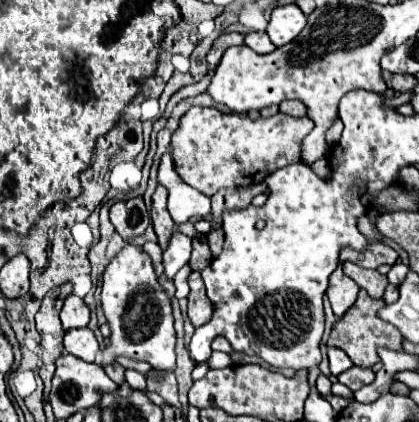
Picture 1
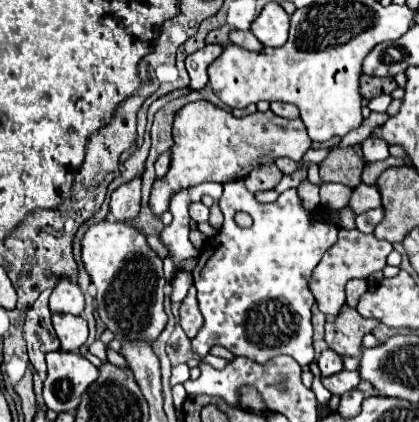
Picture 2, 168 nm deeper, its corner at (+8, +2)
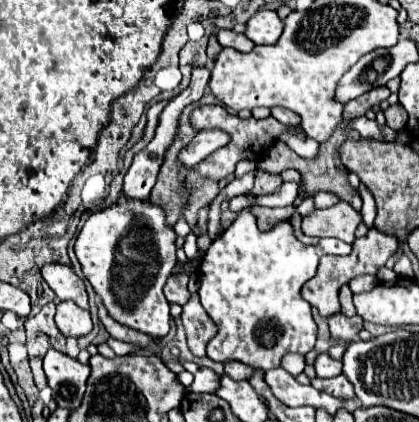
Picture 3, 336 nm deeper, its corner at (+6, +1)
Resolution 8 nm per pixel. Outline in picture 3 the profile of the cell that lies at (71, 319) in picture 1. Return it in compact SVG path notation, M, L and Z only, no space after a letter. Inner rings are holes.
M44 264L42 278L54 290L58 300L74 300L80 308L88 308L88 296L84 282L74 274L70 266L64 264Z

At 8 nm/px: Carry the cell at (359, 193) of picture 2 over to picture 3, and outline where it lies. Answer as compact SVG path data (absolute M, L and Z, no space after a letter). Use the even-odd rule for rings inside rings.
M338 202L326 210L314 210L302 218L302 232L316 238L340 238L354 242L354 230L362 222L362 216L348 204Z

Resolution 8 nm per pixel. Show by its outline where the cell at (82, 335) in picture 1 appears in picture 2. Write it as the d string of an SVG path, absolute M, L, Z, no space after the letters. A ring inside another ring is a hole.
M52 315L52 325L60 339L62 351L78 351L88 339L88 327L82 317Z

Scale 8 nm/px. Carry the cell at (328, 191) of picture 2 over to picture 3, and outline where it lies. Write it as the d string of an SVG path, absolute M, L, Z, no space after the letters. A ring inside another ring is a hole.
M318 192L314 196L314 206L316 208L330 208L332 204L336 204L340 198L336 194L330 194L330 192Z

